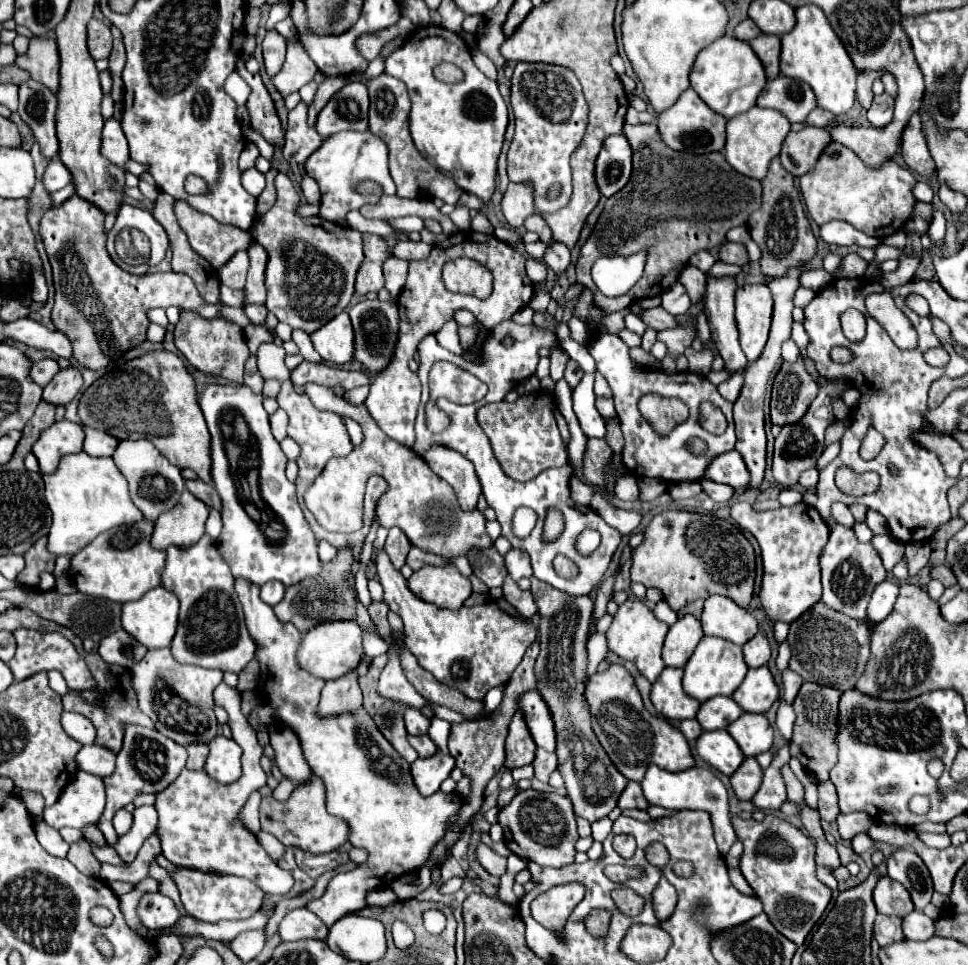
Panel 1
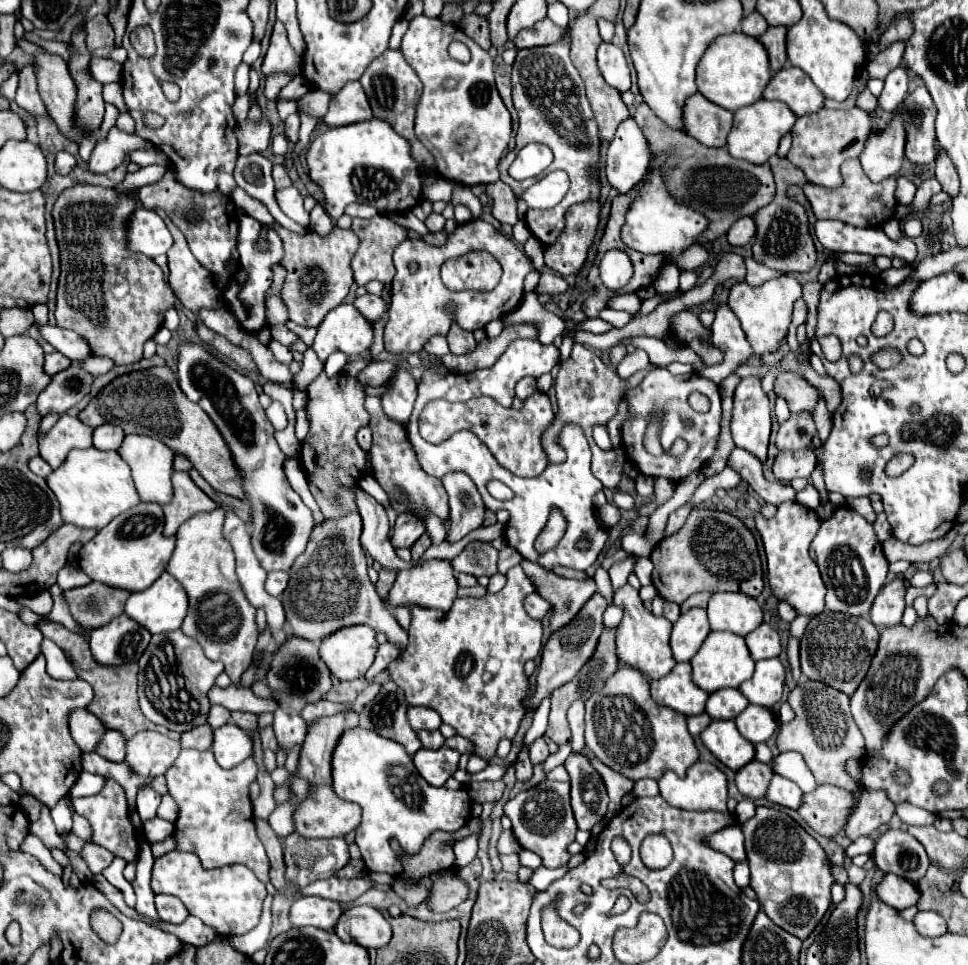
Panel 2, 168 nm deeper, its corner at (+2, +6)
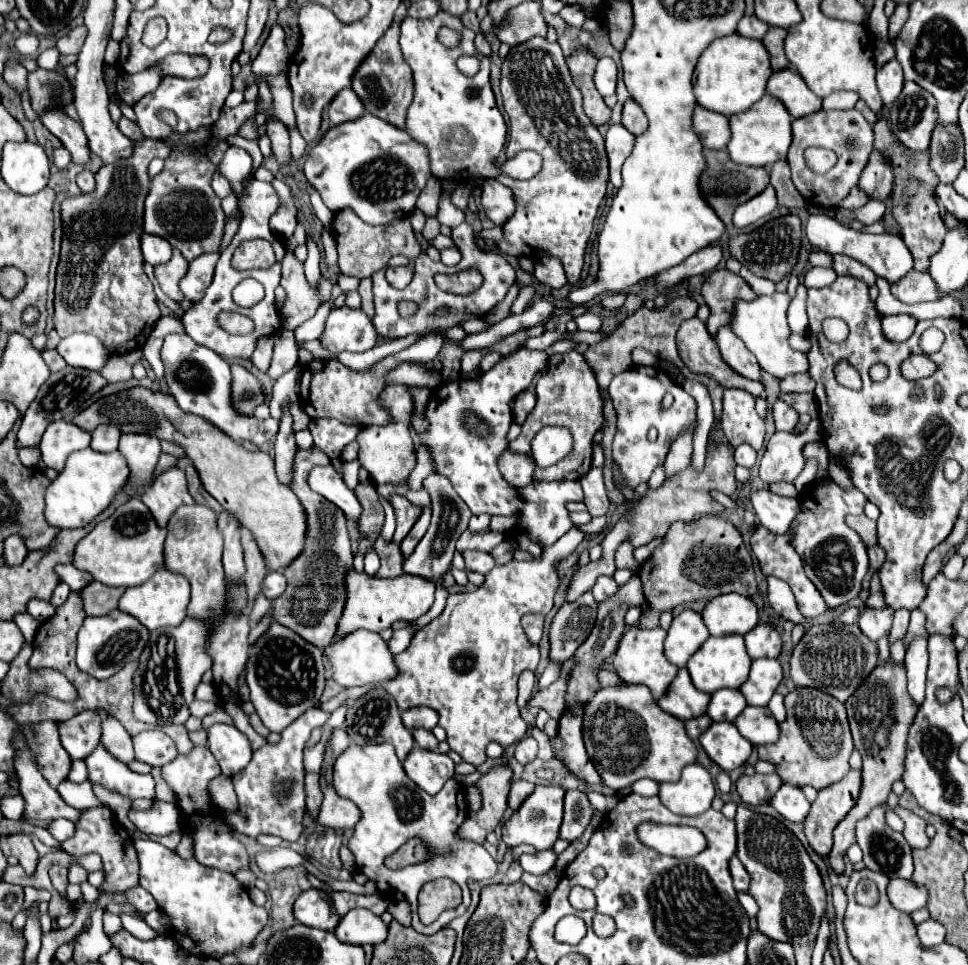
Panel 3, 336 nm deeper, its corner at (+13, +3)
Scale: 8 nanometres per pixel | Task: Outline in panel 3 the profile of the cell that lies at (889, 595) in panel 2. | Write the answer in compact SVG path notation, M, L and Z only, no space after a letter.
M868 610L860 616L858 626L860 630L870 638L870 640L880 640L882 636L888 636L890 626L892 626L892 610Z

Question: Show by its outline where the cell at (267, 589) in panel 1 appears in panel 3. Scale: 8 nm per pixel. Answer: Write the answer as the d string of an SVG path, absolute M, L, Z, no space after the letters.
M268 572L264 582L262 582L262 592L266 594L268 600L278 598L286 590L286 578L282 572Z

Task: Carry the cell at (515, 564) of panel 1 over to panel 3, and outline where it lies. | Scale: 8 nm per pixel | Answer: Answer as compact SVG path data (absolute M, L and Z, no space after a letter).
M464 550L462 556L464 556L464 562L466 562L466 570L474 570L474 572L480 572L480 574L488 574L494 568L494 558L488 552Z

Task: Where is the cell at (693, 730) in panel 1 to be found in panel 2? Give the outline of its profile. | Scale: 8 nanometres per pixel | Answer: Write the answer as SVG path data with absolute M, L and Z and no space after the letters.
M699 713L699 715L687 717L687 727L689 727L689 733L691 733L693 737L697 737L709 723L711 723L711 719L707 717L707 713Z

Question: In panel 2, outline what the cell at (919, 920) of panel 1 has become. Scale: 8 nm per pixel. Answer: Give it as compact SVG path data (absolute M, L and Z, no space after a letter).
M919 911L913 919L913 925L925 937L939 937L947 933L945 919L939 913L931 913L931 911Z

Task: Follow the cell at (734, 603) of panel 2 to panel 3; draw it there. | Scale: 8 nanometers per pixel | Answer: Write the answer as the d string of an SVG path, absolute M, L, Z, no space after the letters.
M724 594L706 604L702 618L712 636L744 636L758 624L758 606L742 594Z

